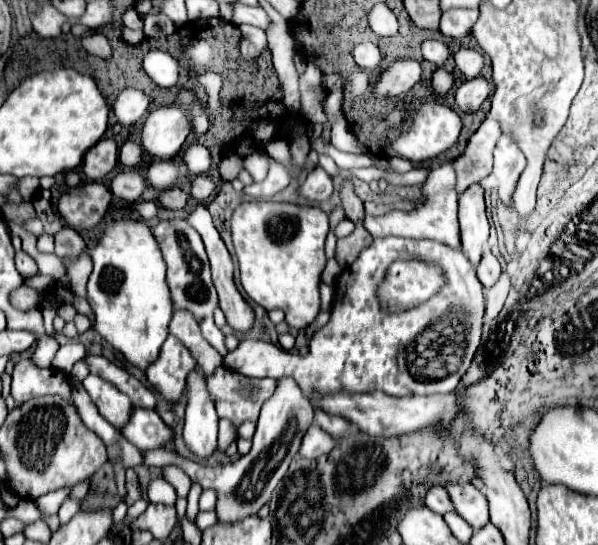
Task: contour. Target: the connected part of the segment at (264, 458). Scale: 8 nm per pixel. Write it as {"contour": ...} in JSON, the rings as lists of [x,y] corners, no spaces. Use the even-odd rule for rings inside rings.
{"contour":[[[289,377],[279,379],[273,397],[267,399],[261,407],[257,431],[253,435],[253,447],[247,455],[243,455],[237,461],[231,461],[227,465],[221,465],[221,467],[209,467],[203,463],[195,463],[191,459],[181,459],[163,449],[157,449],[157,451],[143,453],[143,465],[163,467],[167,463],[173,463],[173,465],[181,467],[203,489],[217,491],[217,505],[213,509],[217,515],[217,523],[233,525],[249,515],[257,515],[259,509],[265,503],[269,503],[273,489],[283,479],[291,459],[299,451],[301,439],[303,439],[305,431],[309,429],[309,425],[313,423],[313,417],[315,417],[315,409],[311,405],[311,401],[303,395],[299,385]]]}

